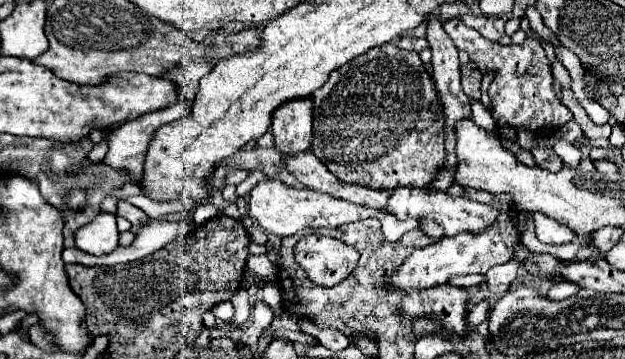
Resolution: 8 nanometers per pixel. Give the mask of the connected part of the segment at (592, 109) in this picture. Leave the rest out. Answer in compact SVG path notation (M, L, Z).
M589 101L587 105L583 105L583 109L587 111L587 115L591 117L591 121L595 125L605 125L605 119L609 119L609 111L603 105L595 103L595 101Z

